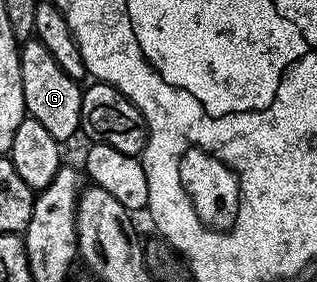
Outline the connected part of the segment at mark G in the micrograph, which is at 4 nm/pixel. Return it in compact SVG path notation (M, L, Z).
M34 38L22 41L19 50L19 65L21 66L21 94L23 95L23 107L30 119L41 122L49 134L60 142L66 142L74 132L80 131L81 102L83 101L83 88L80 81L69 78L53 54L45 50L45 46Z

